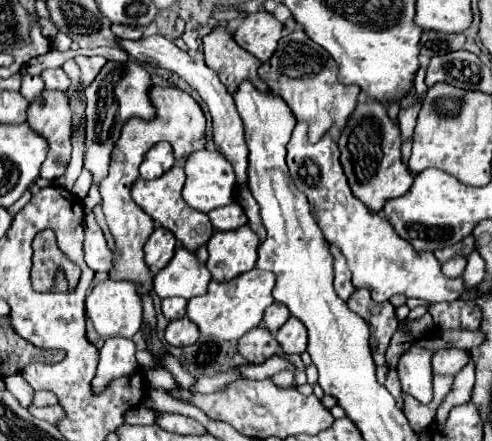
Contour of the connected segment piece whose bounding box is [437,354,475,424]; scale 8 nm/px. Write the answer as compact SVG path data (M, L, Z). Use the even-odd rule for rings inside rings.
M469 354L467 366L463 368L463 372L459 372L459 374L455 376L455 382L453 382L451 392L443 398L443 404L441 404L439 410L437 410L437 422L439 422L439 424L447 420L451 408L469 402L473 382L475 382L475 362L473 362L473 358L471 358L471 354Z

